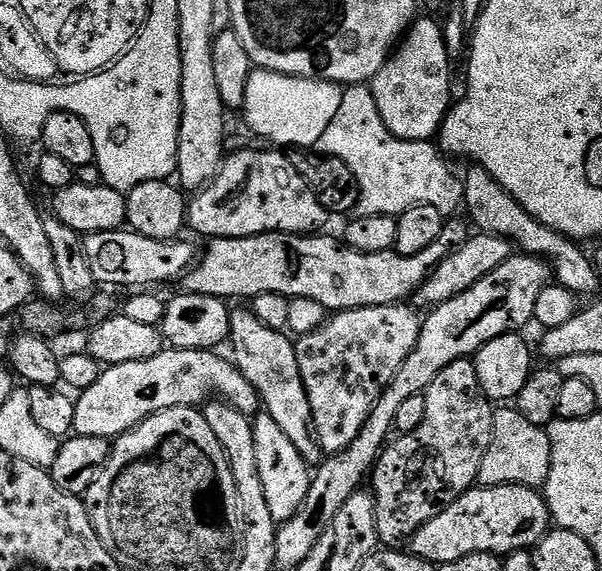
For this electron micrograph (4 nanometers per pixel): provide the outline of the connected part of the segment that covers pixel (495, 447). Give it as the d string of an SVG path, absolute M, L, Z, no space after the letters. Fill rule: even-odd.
M496 407L493 438L489 442L489 450L485 450L478 483L484 488L520 484L526 488L539 490L547 483L550 465L551 447L546 427L529 422L529 418L525 418L525 414L521 414L518 407Z

